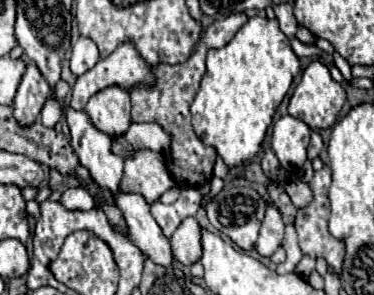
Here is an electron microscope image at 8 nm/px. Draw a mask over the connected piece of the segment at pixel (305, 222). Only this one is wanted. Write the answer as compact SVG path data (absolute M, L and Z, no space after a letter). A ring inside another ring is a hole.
M325 165L321 171L315 171L313 179L309 181L309 187L313 191L313 199L307 207L297 209L297 237L299 237L299 247L303 251L303 255L309 255L313 259L325 259L329 269L341 277L341 269L343 269L343 259L345 259L345 243L337 237L333 237L327 229L327 219L329 219L329 199L327 199L327 187L331 185L331 171Z

